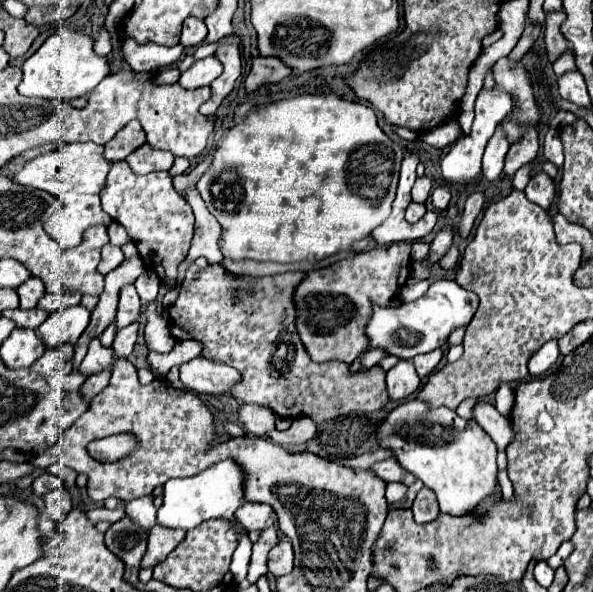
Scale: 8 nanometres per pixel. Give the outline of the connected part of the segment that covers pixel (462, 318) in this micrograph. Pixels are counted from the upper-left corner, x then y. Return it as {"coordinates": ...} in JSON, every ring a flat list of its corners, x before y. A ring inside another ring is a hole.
{"coordinates":[[438,280,430,284,428,292,416,302,398,308,374,308,374,316,366,328,370,346,382,346,400,358,414,358,418,354,442,348,454,328,470,324,478,310,478,296,462,288,456,280]]}

